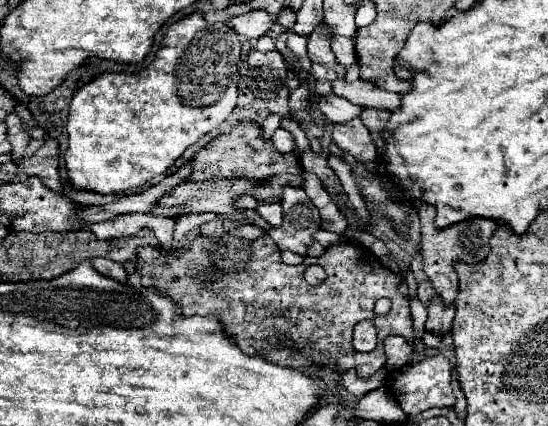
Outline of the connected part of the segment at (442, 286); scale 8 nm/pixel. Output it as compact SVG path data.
M423 201L417 203L417 213L421 219L421 259L425 265L425 273L429 281L433 283L437 295L441 301L447 305L453 305L457 291L459 291L459 281L455 275L455 263L463 261L467 265L475 265L483 261L489 255L489 239L493 231L497 229L497 223L491 219L469 219L457 225L451 225L447 229L435 229L433 219L435 219L435 209L431 205L425 205Z

